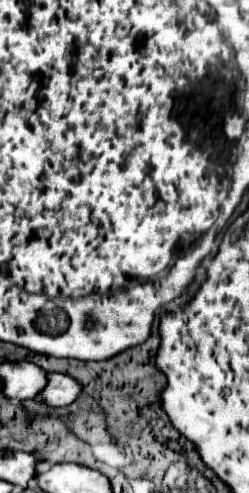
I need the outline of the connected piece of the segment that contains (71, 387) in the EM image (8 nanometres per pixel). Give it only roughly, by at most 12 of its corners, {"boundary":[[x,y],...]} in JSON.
{"boundary":[[47,374],[37,402],[49,408],[71,404],[81,386],[67,374]]}

